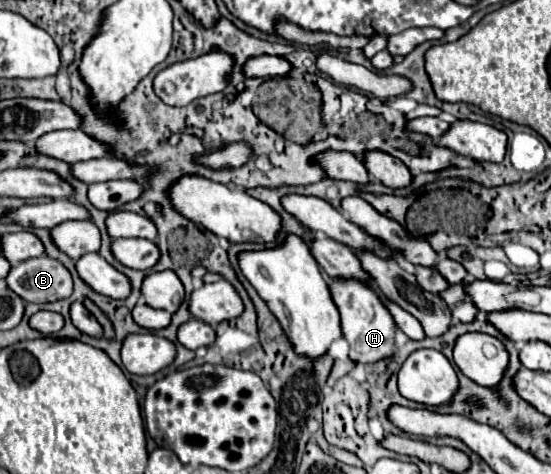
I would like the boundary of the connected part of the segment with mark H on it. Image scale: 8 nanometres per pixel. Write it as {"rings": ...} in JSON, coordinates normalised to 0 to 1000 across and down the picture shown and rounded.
{"rings":[[[608,593],[601,601],[604,635],[619,660],[623,711],[633,719],[633,753],[648,766],[684,766],[691,757],[710,757],[717,749],[717,677],[702,660],[688,622],[652,593]]]}

